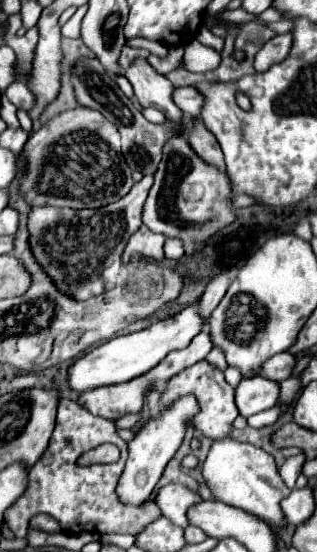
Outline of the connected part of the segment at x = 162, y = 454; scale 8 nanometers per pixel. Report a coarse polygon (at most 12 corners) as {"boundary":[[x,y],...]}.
{"boundary":[[196,398],[150,418],[128,444],[116,494],[142,506],[182,444]]}

